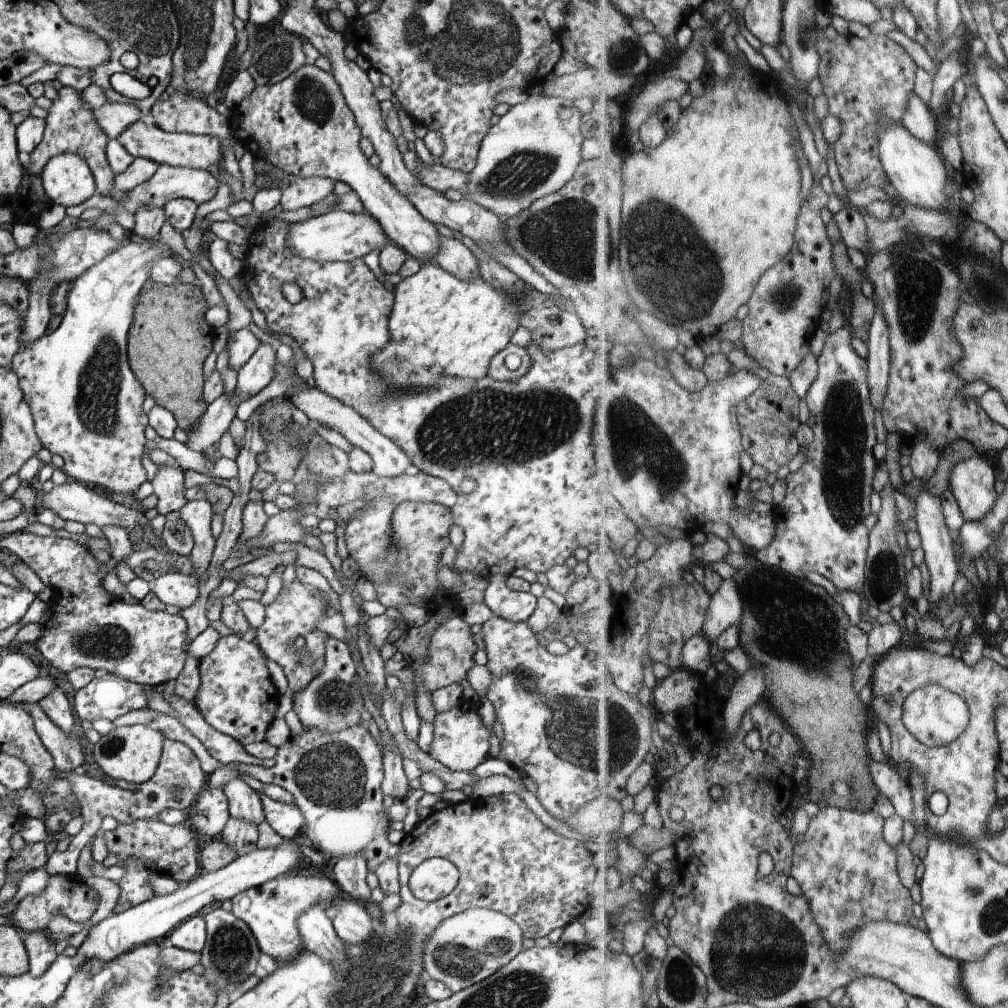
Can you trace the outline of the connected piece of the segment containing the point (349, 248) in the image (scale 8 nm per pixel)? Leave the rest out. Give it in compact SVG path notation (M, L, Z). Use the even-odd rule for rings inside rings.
M336 209L291 225L289 238L291 249L302 258L315 261L353 261L363 258L373 250L381 251L390 244L379 220L365 209L360 213Z

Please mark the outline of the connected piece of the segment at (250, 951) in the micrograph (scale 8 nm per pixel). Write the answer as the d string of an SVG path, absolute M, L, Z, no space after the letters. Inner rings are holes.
M216 909L204 918L206 923L206 944L201 950L201 962L205 973L202 975L215 993L236 990L256 970L261 950L250 927L231 912Z

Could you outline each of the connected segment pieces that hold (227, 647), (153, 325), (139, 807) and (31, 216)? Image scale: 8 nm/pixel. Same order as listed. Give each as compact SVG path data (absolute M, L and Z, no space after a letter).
M229 635L221 636L214 650L199 662L201 685L196 706L208 724L231 736L242 746L265 740L280 702L281 694L270 679L267 659L255 641Z
M190 283L186 286L166 285L148 288L139 294L138 306L135 306L132 326L128 331L127 355L134 376L140 382L145 394L150 394L156 405L167 408L177 419L177 426L188 432L208 404L203 399L204 381L202 365L208 354L213 351L216 332L205 319L209 309L201 288Z
M163 738L163 747L159 765L154 776L146 783L140 783L137 788L120 788L116 785L108 785L106 782L88 777L82 771L74 771L68 774L71 787L77 795L81 807L81 816L85 823L81 831L73 836L67 850L54 851L48 858L45 870L49 875L65 874L73 875L77 872L78 856L82 848L93 841L93 838L101 832L102 819L112 816L119 824L132 825L137 820L159 820L160 812L168 812L168 809L188 810L199 797L202 786L207 784L208 774L203 771L199 758L196 758L192 749L183 742Z
M24 168L21 186L8 201L3 203L13 214L13 224L24 222L37 225L38 217L51 204L49 200L43 189L41 175L28 173Z

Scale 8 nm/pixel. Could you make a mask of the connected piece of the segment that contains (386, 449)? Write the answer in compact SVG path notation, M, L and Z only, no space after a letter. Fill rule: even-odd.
M312 379L304 380L297 388L295 393L287 397L295 405L308 416L311 422L317 423L322 427L328 427L340 433L347 438L355 447L361 448L367 452L373 460L373 471L381 477L397 477L406 472L406 468L410 466L411 460L406 453L387 436L384 436L379 430L376 430L361 414L358 414L352 406L346 406L337 398L321 391Z

